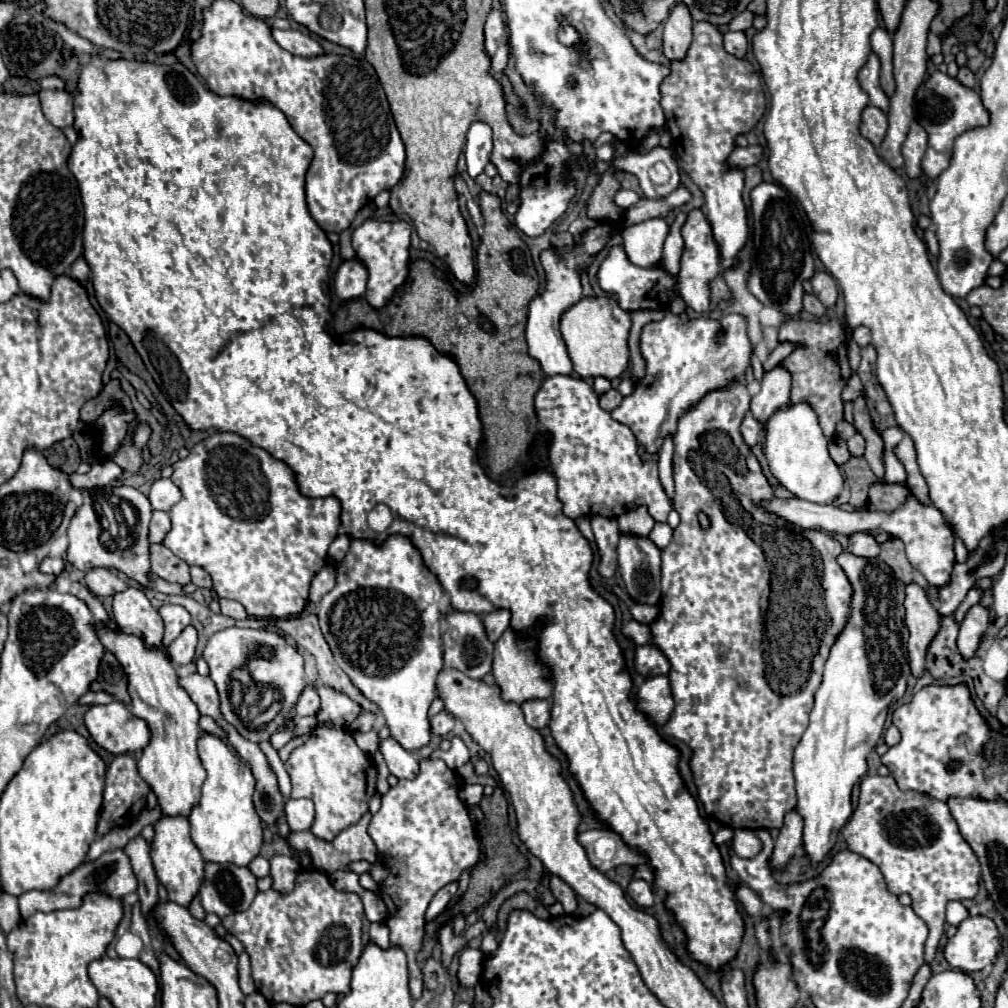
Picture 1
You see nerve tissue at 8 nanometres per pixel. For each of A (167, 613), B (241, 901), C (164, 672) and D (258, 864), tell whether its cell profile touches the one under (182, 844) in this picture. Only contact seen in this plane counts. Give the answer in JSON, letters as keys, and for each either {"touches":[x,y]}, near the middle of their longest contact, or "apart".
{"A":"apart","B":{"touches":[202,880]},"C":{"touches":[174,816]},"D":"apart"}

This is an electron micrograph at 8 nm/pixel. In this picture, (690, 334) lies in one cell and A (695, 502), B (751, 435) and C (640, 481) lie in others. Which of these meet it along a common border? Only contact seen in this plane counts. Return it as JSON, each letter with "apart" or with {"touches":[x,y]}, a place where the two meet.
{"A":{"touches":[700,402]},"B":"apart","C":{"touches":[627,426]}}

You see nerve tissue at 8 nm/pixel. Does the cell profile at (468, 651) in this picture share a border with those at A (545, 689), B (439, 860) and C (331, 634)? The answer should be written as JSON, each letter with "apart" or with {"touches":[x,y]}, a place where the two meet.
{"A":{"touches":[491,662]},"B":"apart","C":{"touches":[442,643]}}

